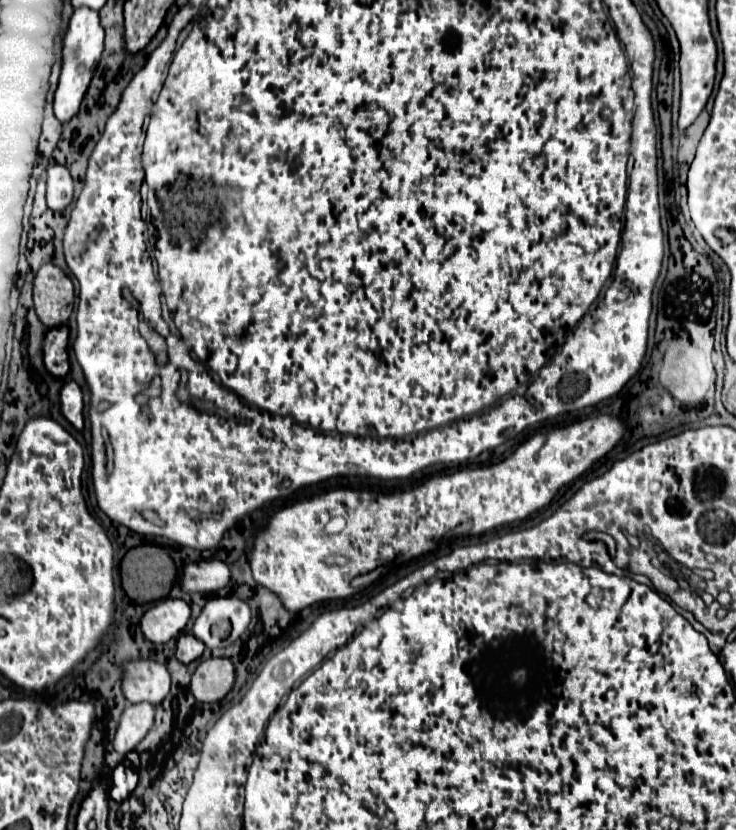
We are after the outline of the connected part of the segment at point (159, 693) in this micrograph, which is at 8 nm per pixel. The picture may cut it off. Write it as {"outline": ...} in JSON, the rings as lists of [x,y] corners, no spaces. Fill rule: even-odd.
{"outline":[[[135,660],[125,664],[123,694],[131,704],[161,704],[171,690],[171,678],[163,664],[153,660]]]}

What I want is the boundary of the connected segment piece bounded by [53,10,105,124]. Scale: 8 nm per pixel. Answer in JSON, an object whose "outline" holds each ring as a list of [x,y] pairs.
{"outline":[[[75,10],[67,34],[63,38],[63,70],[59,76],[59,86],[55,90],[55,116],[59,122],[69,122],[73,116],[77,116],[79,106],[83,102],[83,96],[87,92],[87,86],[95,74],[95,68],[99,64],[101,52],[103,52],[103,30],[99,24],[99,14],[93,10]]]}

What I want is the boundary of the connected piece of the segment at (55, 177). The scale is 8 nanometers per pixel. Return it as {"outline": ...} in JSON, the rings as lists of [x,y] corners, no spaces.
{"outline":[[[51,166],[47,172],[47,206],[53,212],[65,210],[73,200],[73,178],[65,166]]]}

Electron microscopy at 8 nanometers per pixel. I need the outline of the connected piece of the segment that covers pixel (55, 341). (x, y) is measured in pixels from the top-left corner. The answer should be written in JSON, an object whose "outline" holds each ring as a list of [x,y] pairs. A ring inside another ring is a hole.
{"outline":[[[59,326],[59,328],[47,330],[45,344],[43,344],[45,368],[57,378],[67,376],[67,372],[69,372],[67,344],[69,344],[69,328],[67,326]]]}

